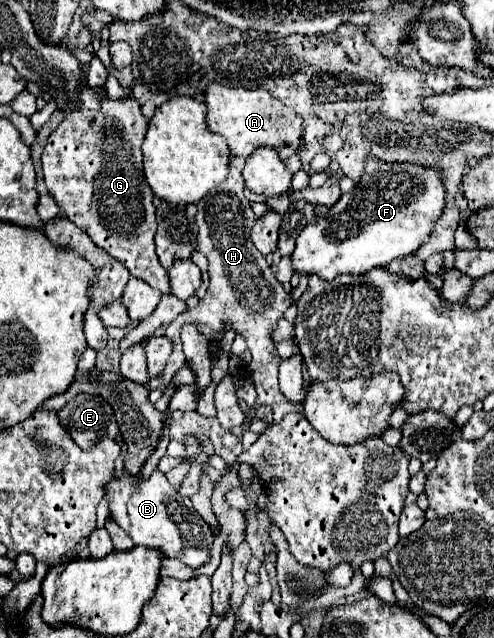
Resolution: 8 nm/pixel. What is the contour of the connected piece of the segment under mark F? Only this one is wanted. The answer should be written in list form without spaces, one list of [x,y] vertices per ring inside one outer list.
[[[366,160],[366,170],[362,180],[354,186],[350,194],[330,208],[322,218],[312,220],[296,238],[296,248],[292,252],[292,268],[298,274],[318,274],[322,280],[334,280],[340,274],[366,274],[374,268],[382,268],[392,260],[412,256],[420,244],[424,244],[444,210],[444,186],[440,182],[438,168],[424,168],[416,164],[386,164],[380,160]]]

